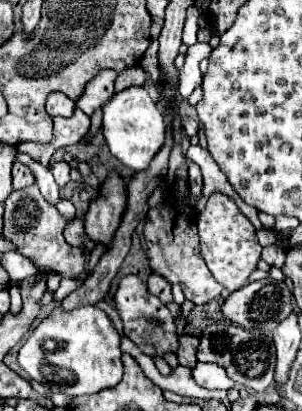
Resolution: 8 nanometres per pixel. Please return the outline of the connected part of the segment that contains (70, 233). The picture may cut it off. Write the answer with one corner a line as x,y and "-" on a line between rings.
75,218
75,220
71,220
69,224
67,224
67,228
65,228
65,240
67,240
67,244
73,244
73,246
77,246
77,248
83,248
83,240
85,240
85,230
83,230
83,222
79,220
79,218

